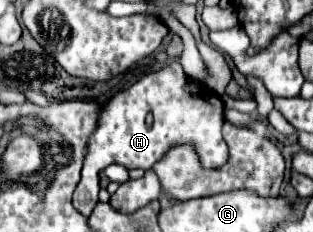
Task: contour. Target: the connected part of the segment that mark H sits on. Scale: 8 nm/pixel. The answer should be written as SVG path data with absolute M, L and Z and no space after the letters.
M174 58L158 72L142 76L128 90L112 96L100 116L94 134L86 146L82 178L73 193L72 203L82 216L90 216L99 201L99 173L108 164L122 164L124 168L148 170L154 162L176 146L192 146L202 168L224 166L230 158L228 146L222 138L224 104L220 96L206 84L188 80L180 58Z

